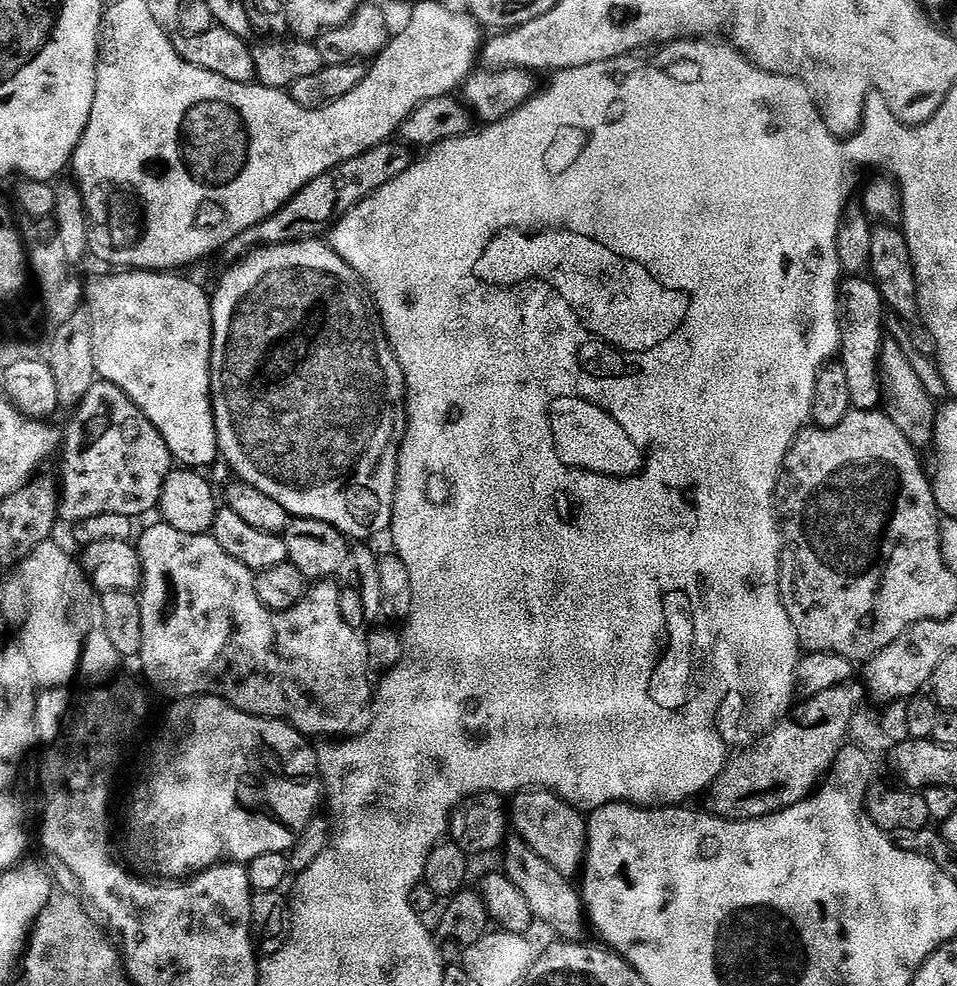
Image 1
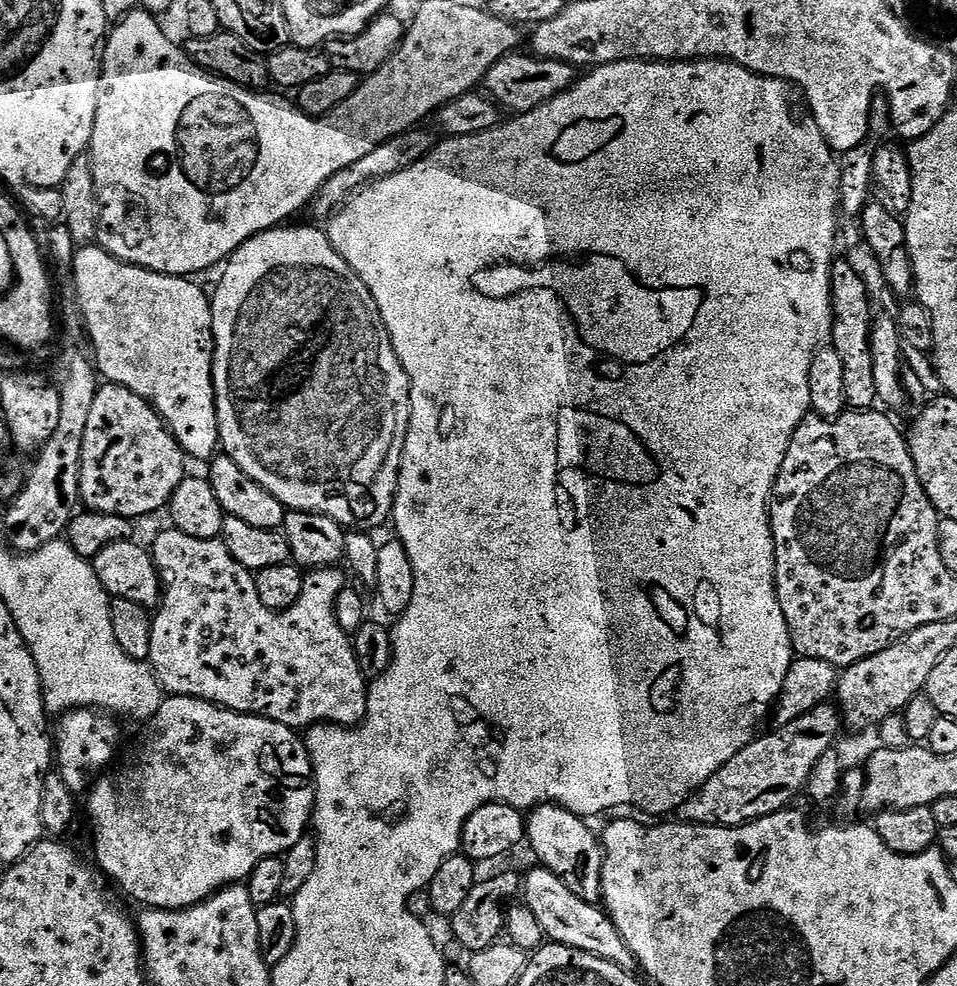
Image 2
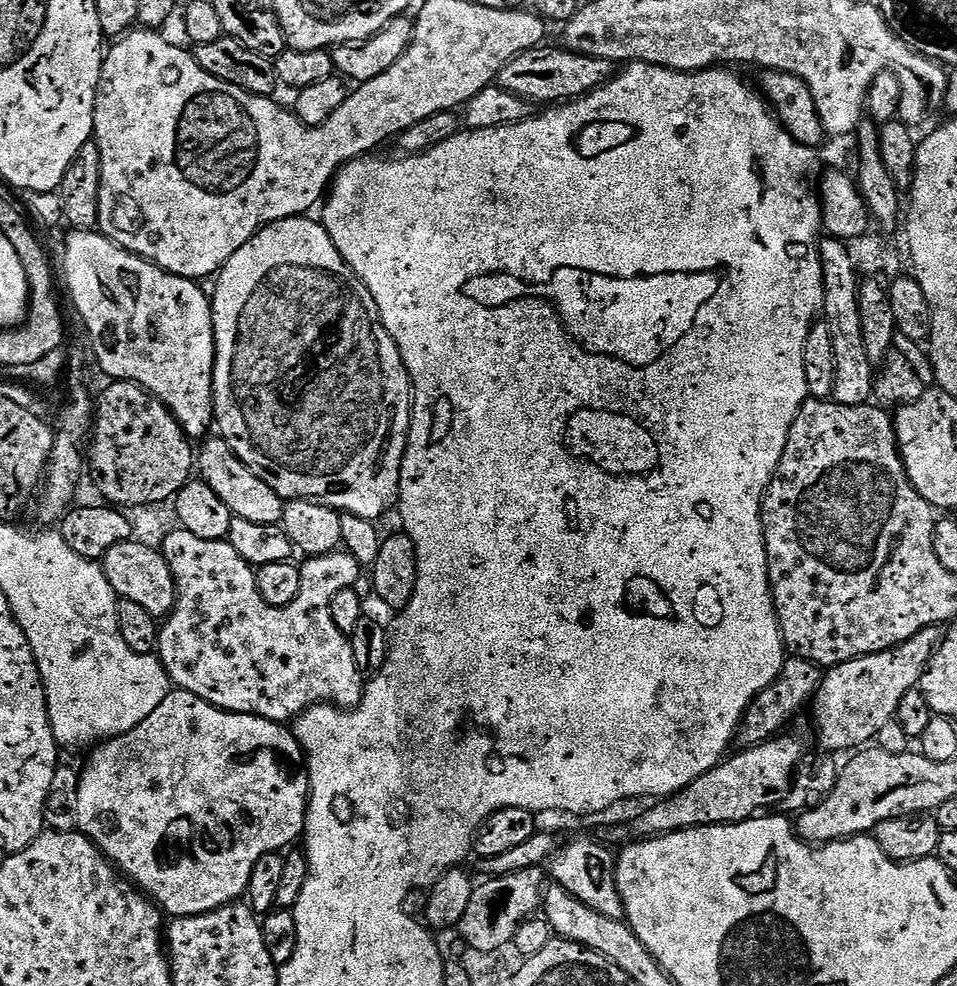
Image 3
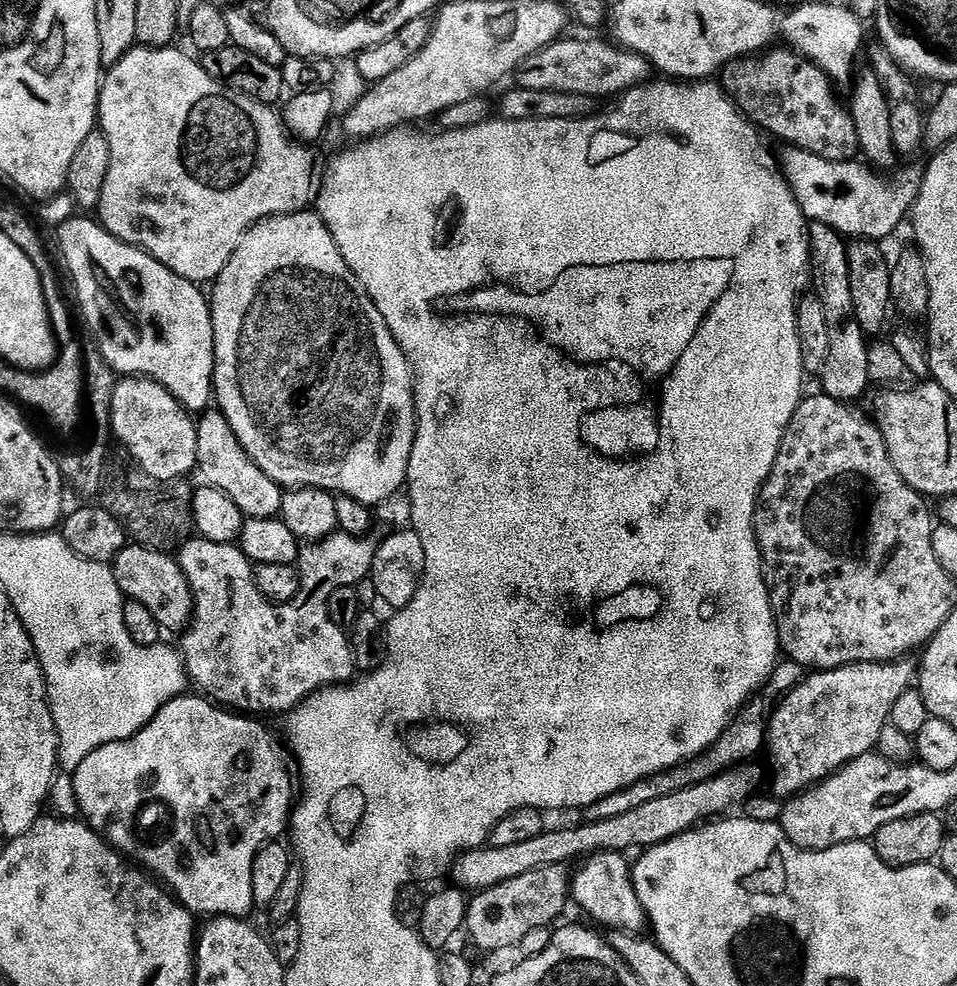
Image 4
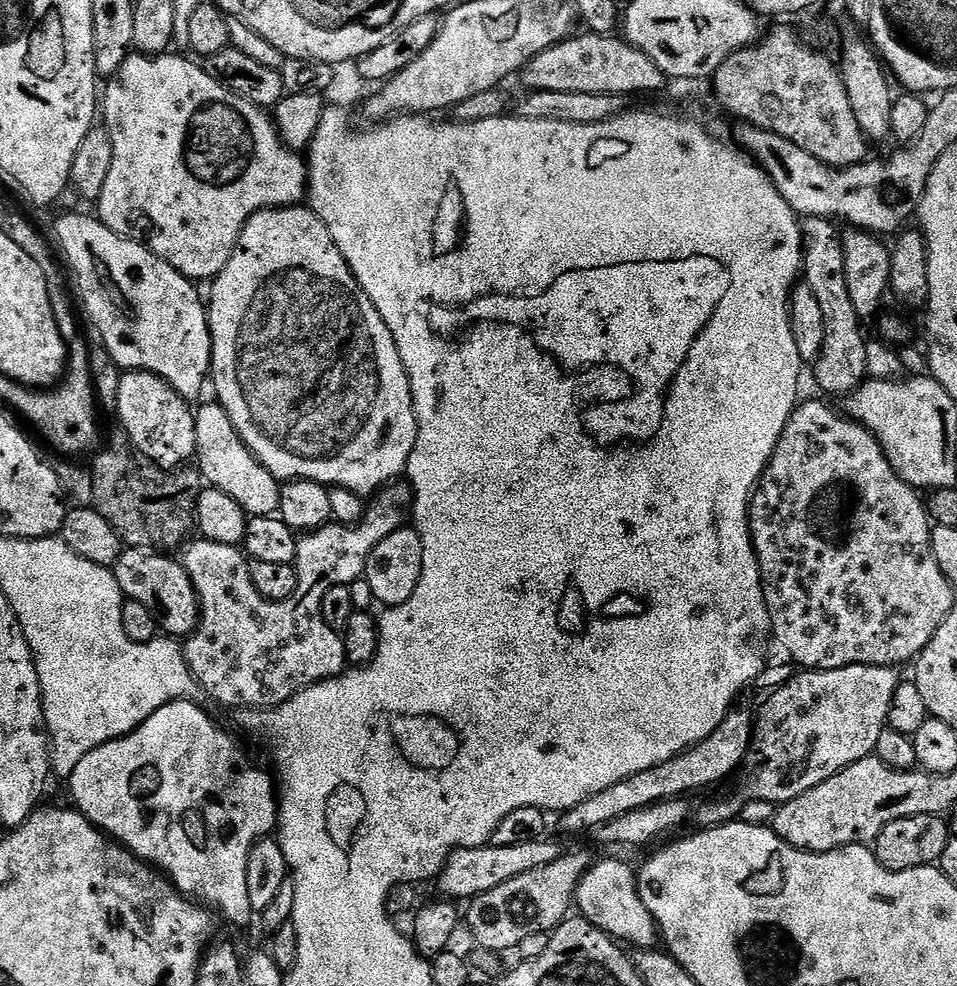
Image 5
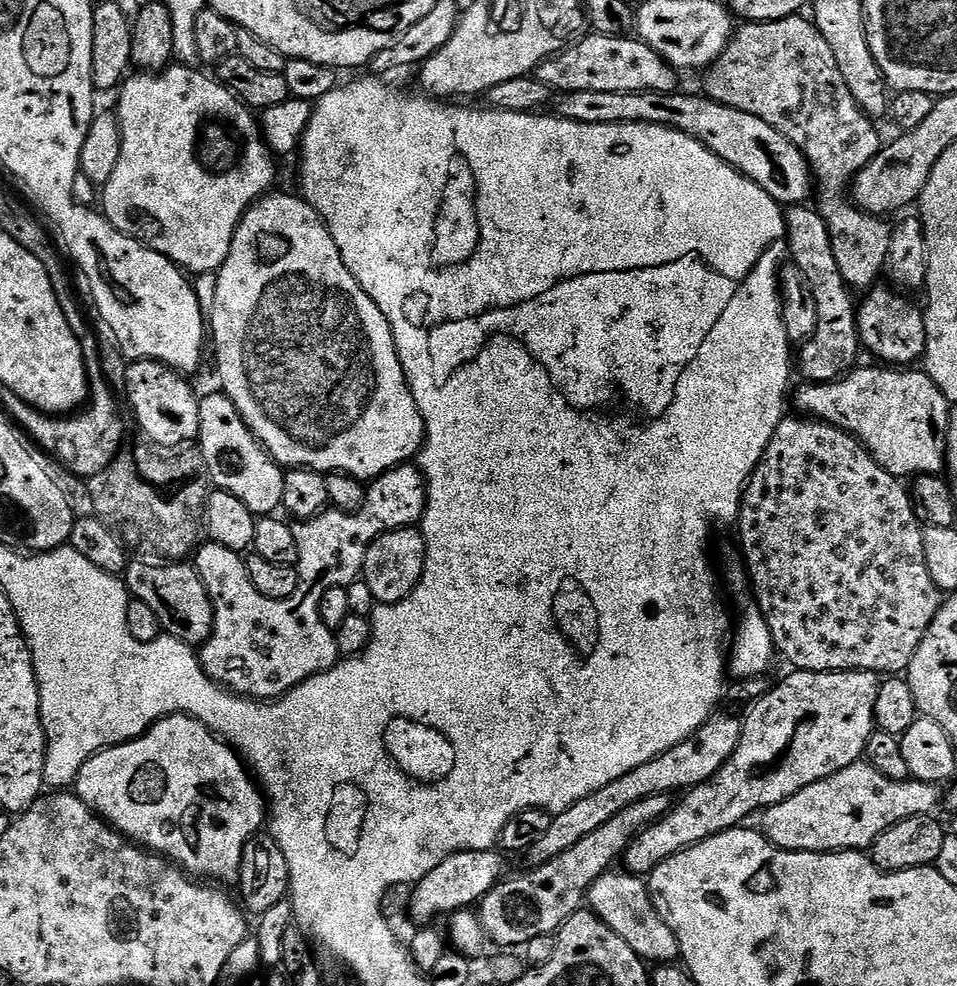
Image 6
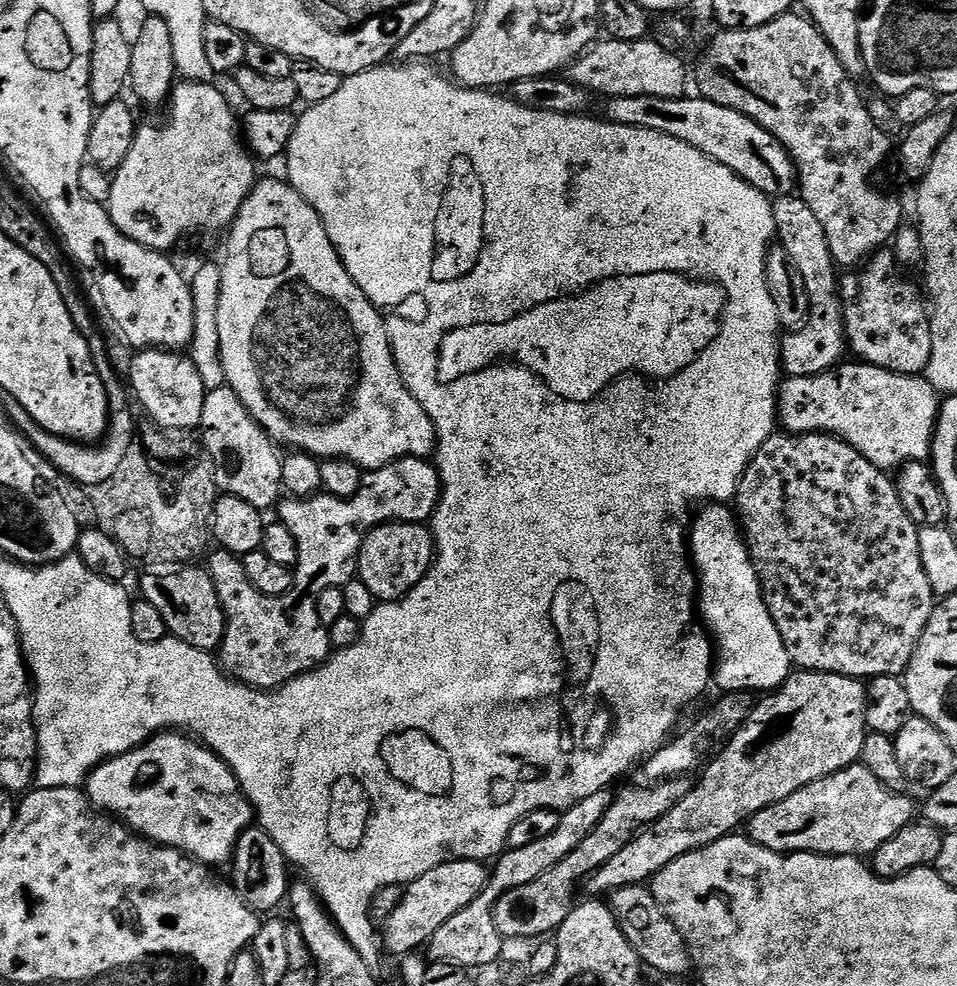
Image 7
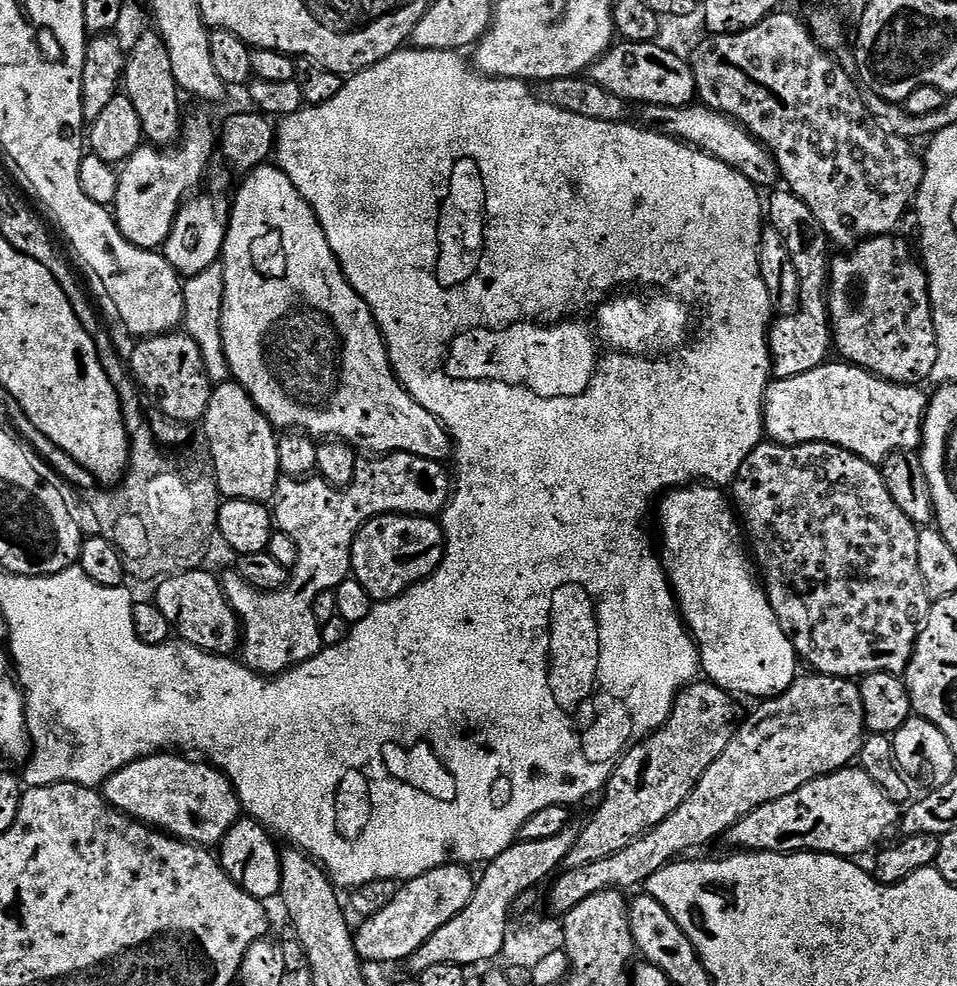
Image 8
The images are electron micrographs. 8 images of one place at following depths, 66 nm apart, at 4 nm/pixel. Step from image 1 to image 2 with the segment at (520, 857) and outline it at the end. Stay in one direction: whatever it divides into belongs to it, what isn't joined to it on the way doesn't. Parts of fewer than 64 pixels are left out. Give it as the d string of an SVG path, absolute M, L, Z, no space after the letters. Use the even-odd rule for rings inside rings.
M543 866L535 867L524 876L522 898L524 904L534 912L534 918L542 922L545 937L551 943L577 948L598 958L606 958L620 968L631 969L634 964L633 952L607 911L599 903L583 900L581 896L574 894L574 890L570 890L570 886L566 886L566 882L558 878L558 874Z

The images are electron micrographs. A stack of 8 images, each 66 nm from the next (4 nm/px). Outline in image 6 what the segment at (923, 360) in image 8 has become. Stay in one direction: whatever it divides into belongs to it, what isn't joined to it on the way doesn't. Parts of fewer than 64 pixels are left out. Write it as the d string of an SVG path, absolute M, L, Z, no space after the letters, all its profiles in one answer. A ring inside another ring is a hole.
M877 286L859 301L856 325L860 328L860 343L888 366L912 366L926 350L926 322L923 311L915 308L904 296Z

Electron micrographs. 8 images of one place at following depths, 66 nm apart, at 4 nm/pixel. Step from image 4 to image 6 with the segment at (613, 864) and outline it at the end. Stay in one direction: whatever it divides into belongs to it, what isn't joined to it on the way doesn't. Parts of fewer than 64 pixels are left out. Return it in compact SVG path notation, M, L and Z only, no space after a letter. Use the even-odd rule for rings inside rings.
M627 870L616 871L605 872L594 882L594 886L590 886L586 897L587 907L598 919L606 922L606 926L610 926L610 930L614 930L614 934L618 934L618 938L622 938L622 942L626 942L626 946L630 946L630 950L634 950L641 960L653 960L656 966L679 961L678 938L653 906L647 883Z

